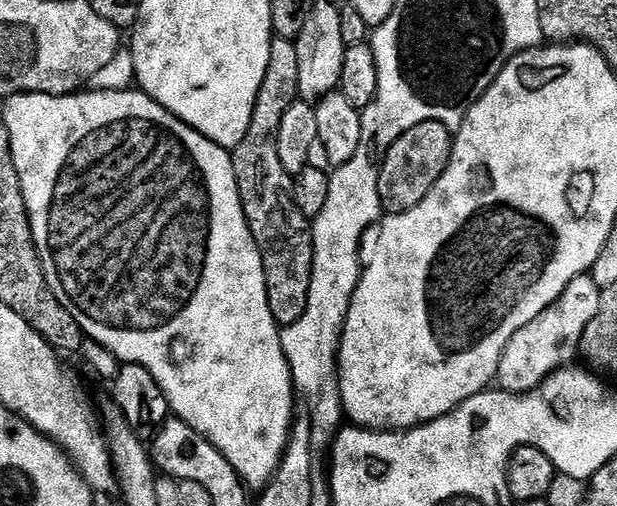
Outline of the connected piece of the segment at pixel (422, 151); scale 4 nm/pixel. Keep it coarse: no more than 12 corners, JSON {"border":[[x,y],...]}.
{"border":[[418,122],[383,153],[387,215],[414,210],[442,178],[454,133]]}

